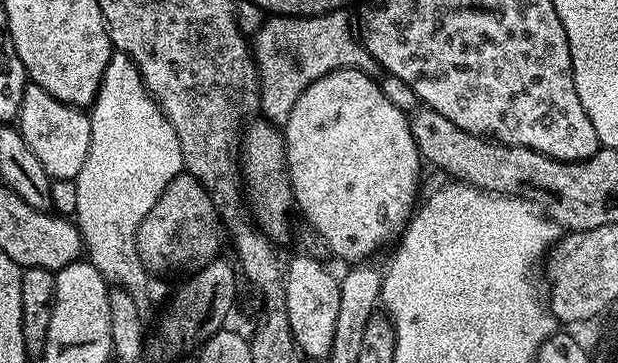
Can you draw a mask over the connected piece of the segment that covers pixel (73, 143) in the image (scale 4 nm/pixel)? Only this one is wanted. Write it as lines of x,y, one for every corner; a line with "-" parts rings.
27,82
16,126
51,180
76,179
88,154
90,139
90,117
83,108
69,107
64,101
52,97
52,93
40,89
40,85

